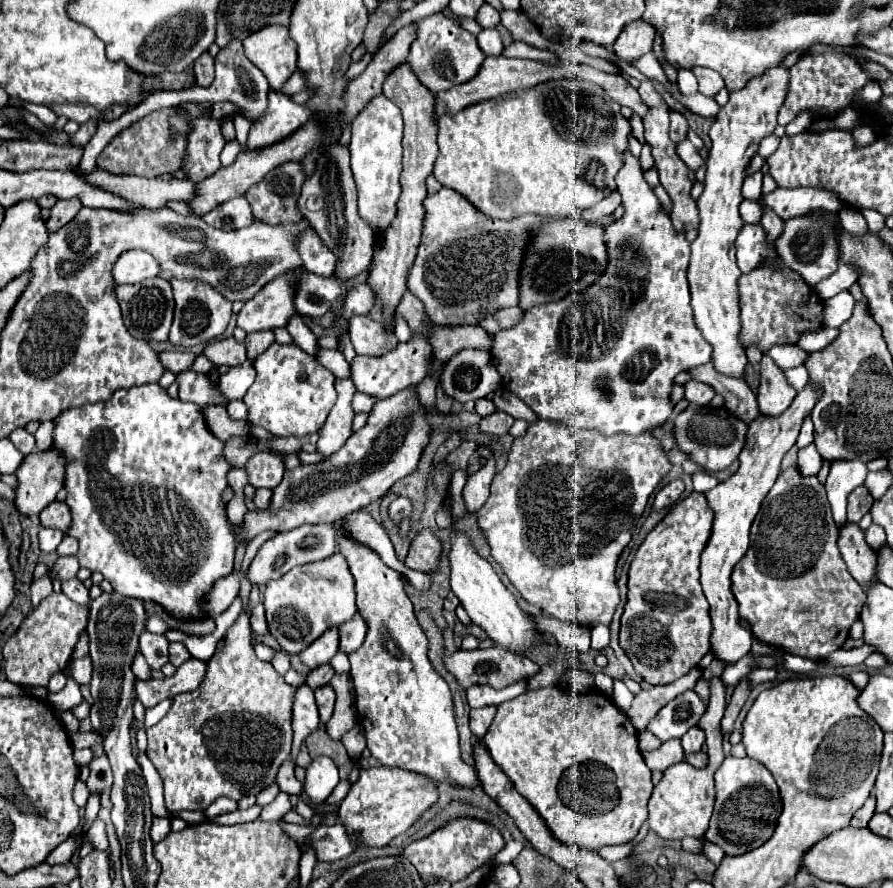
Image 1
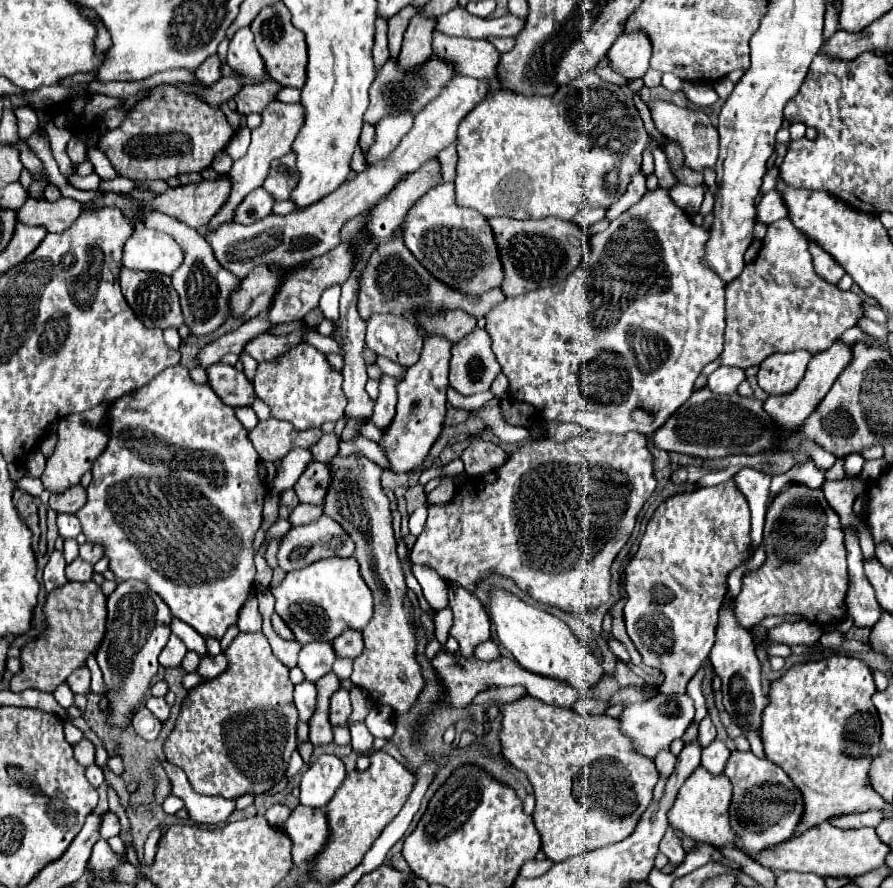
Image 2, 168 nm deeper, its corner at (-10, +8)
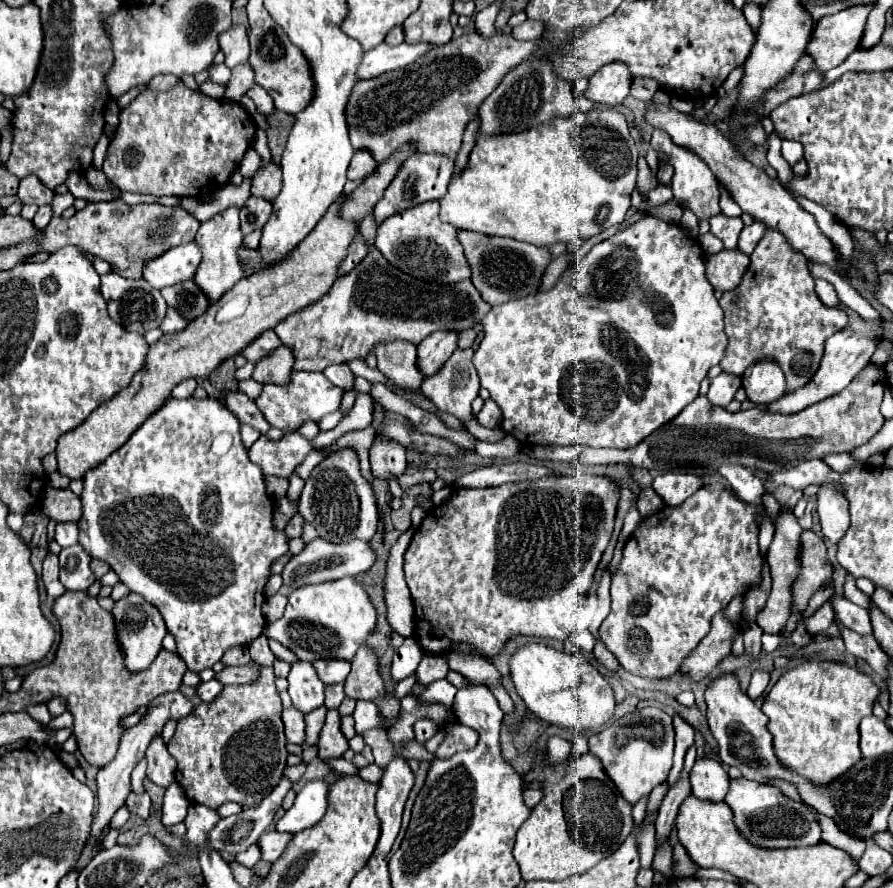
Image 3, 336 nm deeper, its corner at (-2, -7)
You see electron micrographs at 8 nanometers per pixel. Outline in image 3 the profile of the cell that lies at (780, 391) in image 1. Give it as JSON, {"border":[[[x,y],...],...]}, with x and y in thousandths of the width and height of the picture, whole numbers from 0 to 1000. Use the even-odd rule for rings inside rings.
{"border":[[[856,405],[838,414],[838,419],[831,423],[831,435],[835,439],[835,446],[844,455],[856,457],[867,450],[873,450],[880,444],[878,419],[873,417],[873,412],[865,410],[865,405]]]}

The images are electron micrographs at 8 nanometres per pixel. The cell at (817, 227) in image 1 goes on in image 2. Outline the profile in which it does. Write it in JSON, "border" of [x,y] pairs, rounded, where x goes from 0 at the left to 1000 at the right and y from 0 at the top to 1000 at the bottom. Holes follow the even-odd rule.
{"border":[[[907,274],[907,285],[909,285],[909,292],[912,292],[914,307],[918,312],[923,312],[927,319],[934,319],[936,321],[947,305],[932,289],[927,289],[927,285],[920,278],[916,278],[912,274]]]}

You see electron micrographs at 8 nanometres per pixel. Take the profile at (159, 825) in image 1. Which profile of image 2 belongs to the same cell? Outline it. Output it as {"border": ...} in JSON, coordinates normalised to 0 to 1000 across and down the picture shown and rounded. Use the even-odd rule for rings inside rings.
{"border":[[[190,893],[190,895],[184,900],[181,909],[184,909],[184,913],[186,913],[188,918],[195,918],[199,911],[204,911],[204,909],[206,909],[206,902],[204,902],[202,898],[197,898],[197,895],[193,895],[193,893]]]}

